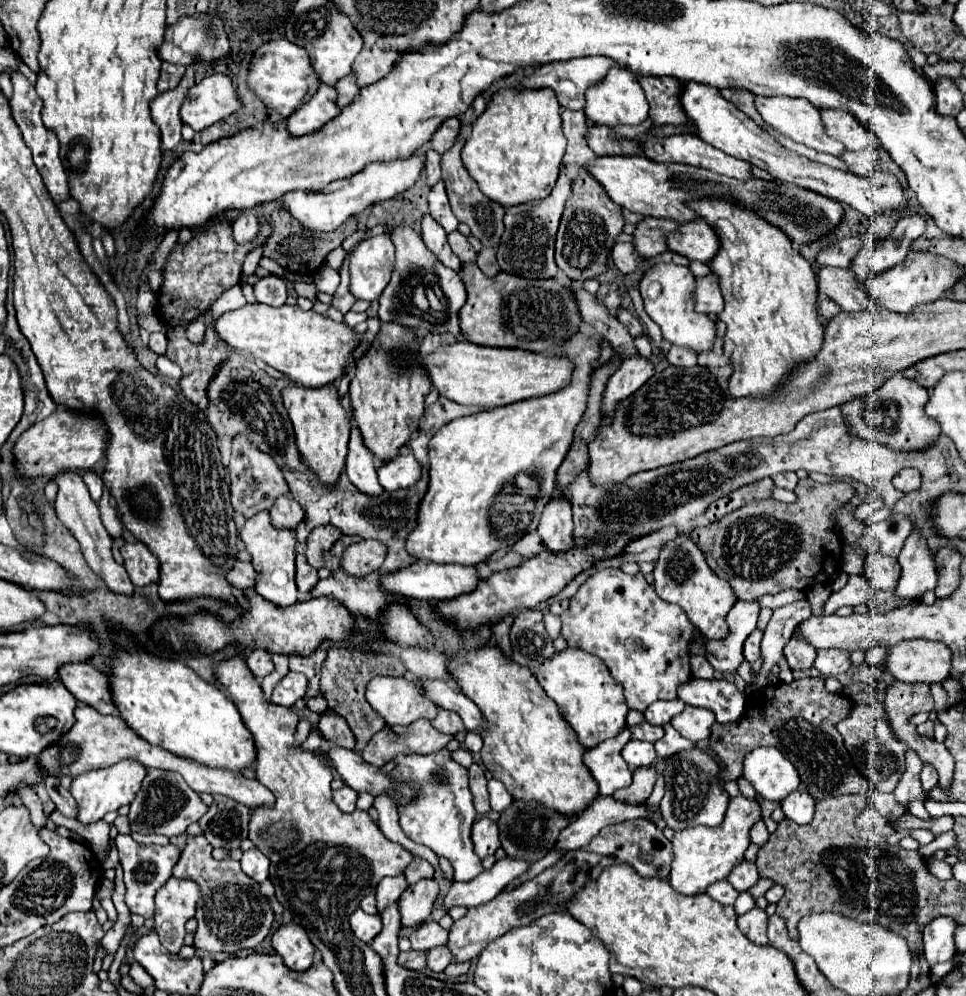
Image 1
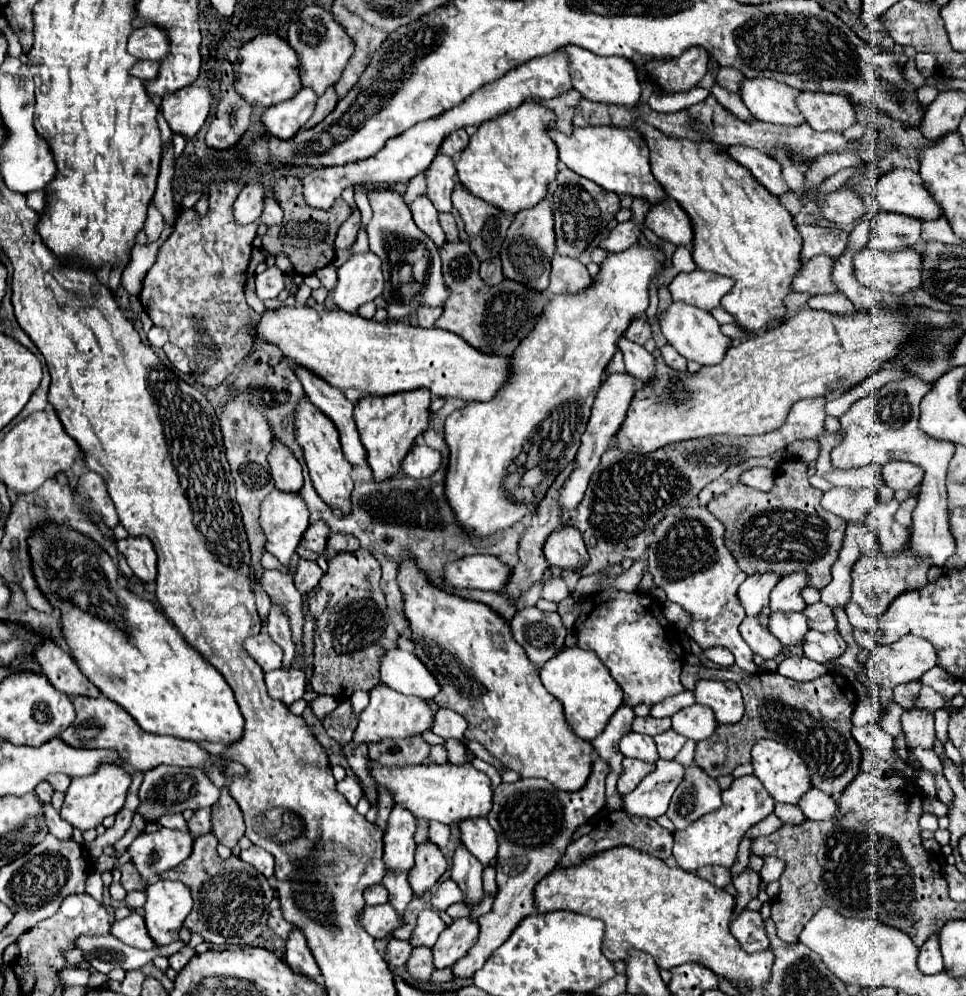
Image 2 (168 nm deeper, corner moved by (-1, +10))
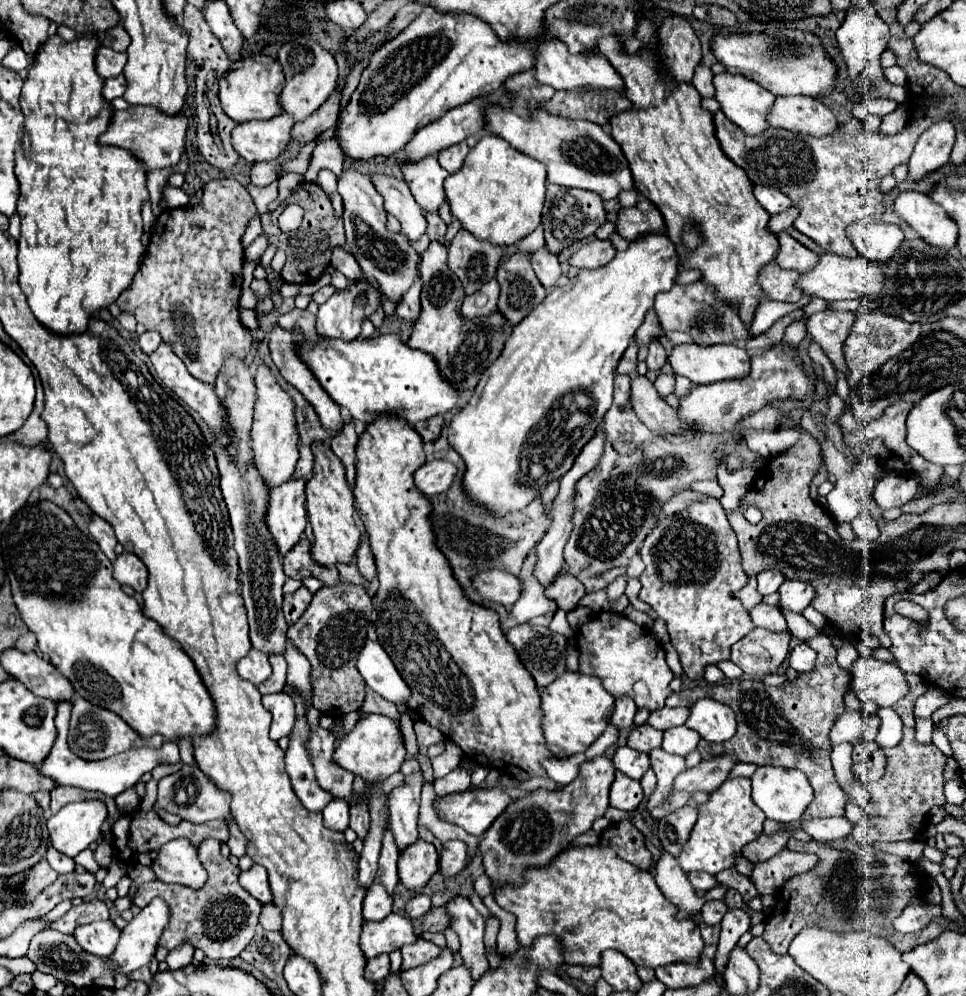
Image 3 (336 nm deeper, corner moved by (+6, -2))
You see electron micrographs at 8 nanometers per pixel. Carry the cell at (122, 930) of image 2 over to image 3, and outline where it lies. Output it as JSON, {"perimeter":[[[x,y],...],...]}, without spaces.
{"perimeter":[[[110,920],[94,922],[94,924],[76,928],[74,936],[86,952],[92,952],[98,956],[110,956],[112,948],[116,948],[116,940],[120,938],[120,928]]]}

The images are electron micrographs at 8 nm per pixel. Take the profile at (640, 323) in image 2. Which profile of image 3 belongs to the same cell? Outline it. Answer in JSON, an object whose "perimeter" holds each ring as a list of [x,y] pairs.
{"perimeter":[[[632,342],[632,344],[626,348],[624,356],[620,358],[620,364],[618,364],[618,372],[620,372],[620,374],[632,376],[632,374],[636,372],[636,354],[638,354],[638,344]]]}

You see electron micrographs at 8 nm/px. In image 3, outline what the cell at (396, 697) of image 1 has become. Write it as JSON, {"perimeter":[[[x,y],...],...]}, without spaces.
{"perimeter":[[[368,714],[360,718],[354,730],[338,744],[334,752],[334,760],[342,768],[350,770],[352,774],[360,774],[366,782],[386,780],[388,776],[400,770],[404,758],[406,758],[406,746],[402,740],[400,724],[394,718],[384,716],[384,714]]]}

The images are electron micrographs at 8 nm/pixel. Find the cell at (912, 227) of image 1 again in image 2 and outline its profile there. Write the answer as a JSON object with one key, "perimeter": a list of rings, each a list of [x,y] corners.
{"perimeter":[[[877,212],[873,218],[871,246],[877,250],[909,248],[919,242],[921,220],[911,220],[911,216],[899,216],[893,212]]]}

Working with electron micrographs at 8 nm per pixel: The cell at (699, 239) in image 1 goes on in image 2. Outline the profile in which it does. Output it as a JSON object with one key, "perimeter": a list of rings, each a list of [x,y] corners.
{"perimeter":[[[671,198],[651,204],[645,216],[645,226],[675,246],[691,244],[691,220],[687,220],[687,214]]]}

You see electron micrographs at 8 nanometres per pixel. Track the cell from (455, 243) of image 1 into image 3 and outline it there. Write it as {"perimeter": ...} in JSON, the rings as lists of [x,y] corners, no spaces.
{"perimeter":[[[430,212],[426,214],[426,220],[428,220],[428,238],[430,240],[438,240],[438,242],[444,242],[444,236],[446,236],[446,224],[440,220],[438,212]]]}

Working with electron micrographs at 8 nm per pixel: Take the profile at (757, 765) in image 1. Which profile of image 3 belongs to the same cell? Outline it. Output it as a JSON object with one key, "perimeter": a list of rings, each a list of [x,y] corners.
{"perimeter":[[[758,766],[752,774],[752,800],[754,804],[758,804],[760,810],[764,810],[766,818],[776,820],[780,824],[792,824],[812,802],[812,786],[800,770],[788,770],[780,766]]]}

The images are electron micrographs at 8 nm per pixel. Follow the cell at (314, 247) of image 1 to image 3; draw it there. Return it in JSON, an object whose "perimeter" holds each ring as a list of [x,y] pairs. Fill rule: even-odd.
{"perimeter":[[[302,188],[302,190],[296,190],[290,198],[300,198],[300,200],[292,200],[292,202],[298,202],[300,206],[308,204],[308,210],[304,210],[306,214],[304,214],[302,226],[296,232],[282,232],[280,230],[278,216],[280,216],[282,208],[288,204],[288,202],[282,202],[278,206],[278,210],[260,216],[262,228],[264,228],[264,236],[268,238],[268,244],[272,244],[276,250],[284,250],[286,252],[286,264],[284,264],[280,276],[286,282],[294,282],[294,284],[312,284],[312,282],[316,282],[322,276],[322,272],[330,264],[332,250],[336,246],[344,246],[344,242],[346,242],[344,226],[342,226],[342,220],[334,218],[332,202],[330,202],[328,194],[322,192],[320,188],[318,190],[304,190]],[[304,194],[306,194],[306,198],[304,198]]]}

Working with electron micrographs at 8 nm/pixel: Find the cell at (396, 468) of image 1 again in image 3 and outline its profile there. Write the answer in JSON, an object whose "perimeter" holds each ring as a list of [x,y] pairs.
{"perimeter":[[[446,460],[426,462],[422,468],[414,472],[414,484],[424,496],[434,496],[446,492],[456,476],[456,466]]]}

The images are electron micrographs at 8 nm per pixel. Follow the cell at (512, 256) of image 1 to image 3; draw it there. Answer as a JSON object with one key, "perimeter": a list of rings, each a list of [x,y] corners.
{"perimeter":[[[518,250],[506,256],[496,272],[496,280],[502,288],[498,298],[498,310],[512,326],[526,318],[532,308],[536,308],[546,296],[540,280],[532,272],[530,256],[530,252]]]}

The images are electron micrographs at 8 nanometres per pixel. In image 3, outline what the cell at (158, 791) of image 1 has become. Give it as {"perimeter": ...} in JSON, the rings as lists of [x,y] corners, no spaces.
{"perimeter":[[[184,766],[180,776],[178,774],[170,774],[164,776],[158,782],[158,800],[156,804],[160,808],[164,808],[166,812],[174,812],[180,814],[180,818],[190,820],[194,824],[204,824],[204,822],[212,822],[212,820],[233,820],[230,814],[230,796],[228,792],[222,792],[214,786],[212,780],[208,780],[204,776],[204,772],[198,766]]]}

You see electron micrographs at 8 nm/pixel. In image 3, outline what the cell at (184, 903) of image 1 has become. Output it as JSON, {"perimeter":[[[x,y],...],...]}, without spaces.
{"perimeter":[[[160,898],[152,900],[128,922],[112,954],[122,974],[130,974],[152,962],[164,924],[168,924],[168,904]]]}

